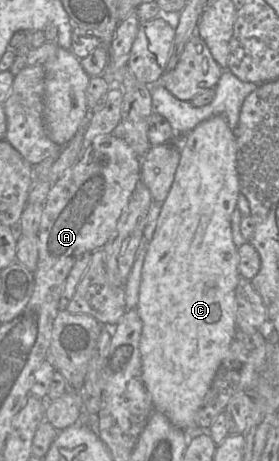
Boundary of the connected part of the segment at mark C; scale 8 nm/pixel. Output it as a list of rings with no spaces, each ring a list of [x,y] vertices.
[[[214,116],[199,123],[186,136],[178,137],[176,140],[180,142],[180,162],[169,194],[161,204],[157,225],[153,237],[148,244],[147,253],[142,266],[139,299],[136,311],[142,321],[142,333],[139,343],[142,380],[151,397],[153,409],[154,411],[164,414],[174,426],[185,431],[186,429],[197,427],[195,425],[195,415],[210,388],[218,368],[229,351],[231,341],[236,332],[236,287],[241,276],[238,271],[238,248],[235,246],[232,238],[231,216],[233,211],[237,208],[240,190],[236,161],[236,139],[233,130],[230,129],[227,120],[223,116]]]

